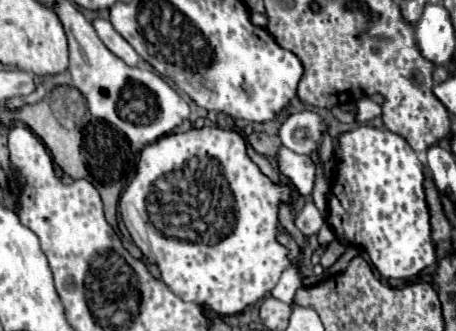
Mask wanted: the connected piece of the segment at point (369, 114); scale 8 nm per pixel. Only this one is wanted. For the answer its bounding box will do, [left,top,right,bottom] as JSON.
[358,97,382,123]

